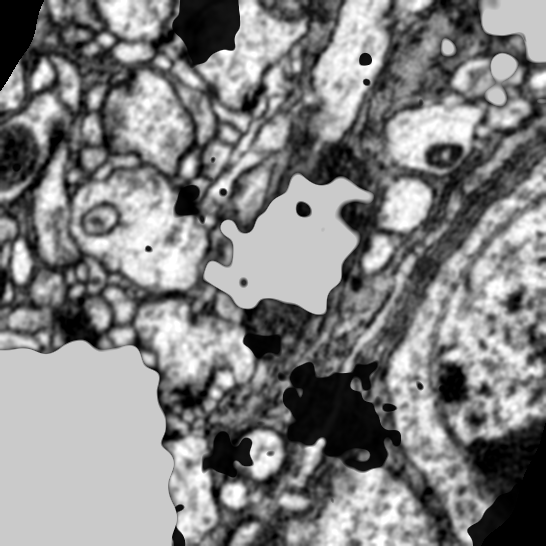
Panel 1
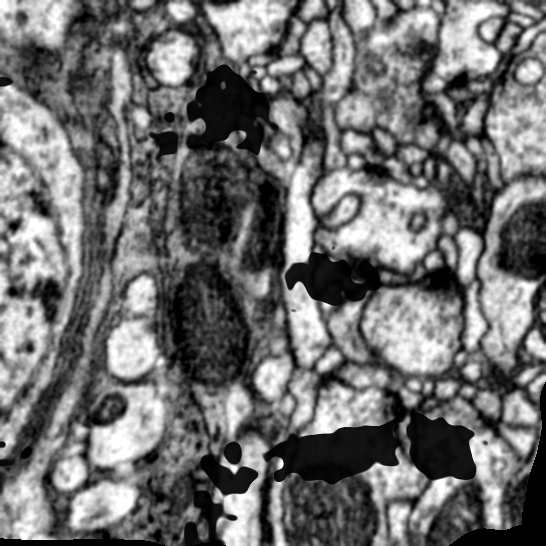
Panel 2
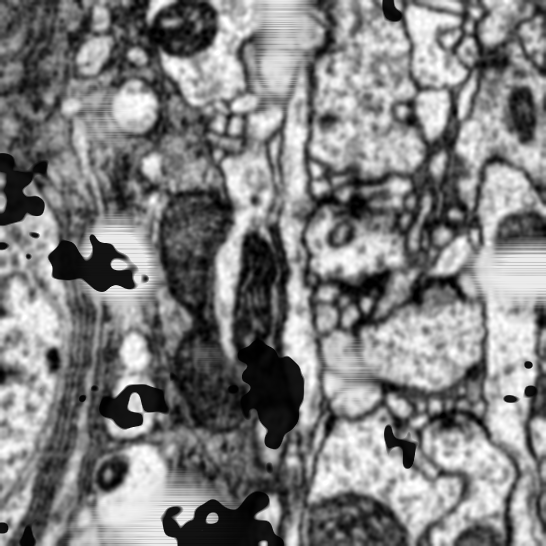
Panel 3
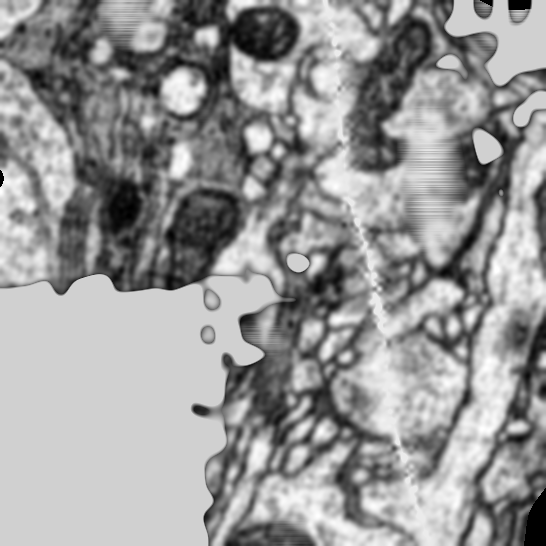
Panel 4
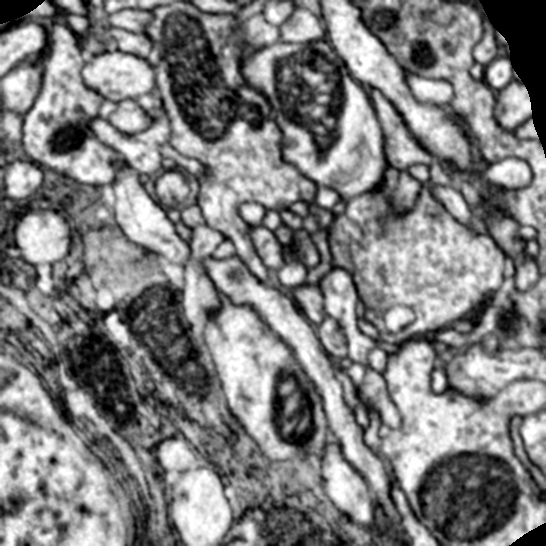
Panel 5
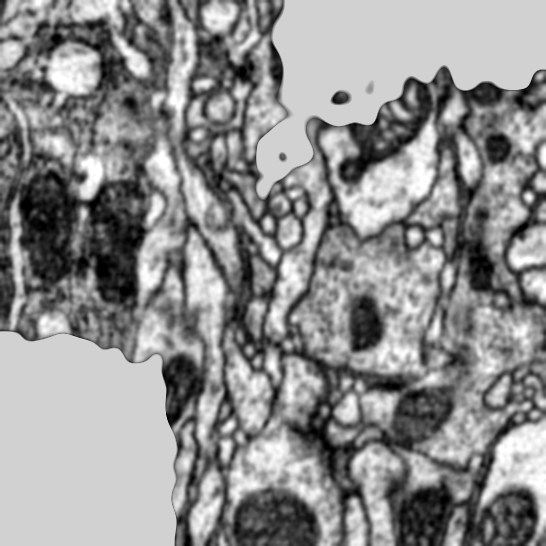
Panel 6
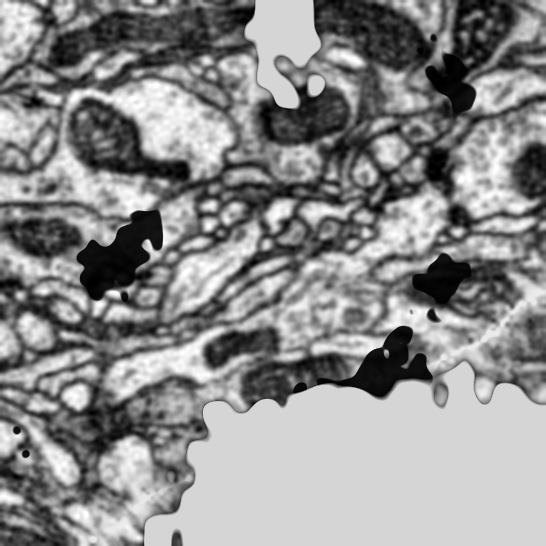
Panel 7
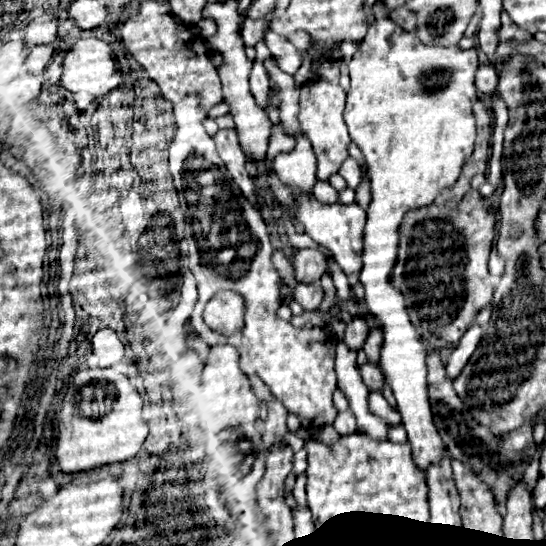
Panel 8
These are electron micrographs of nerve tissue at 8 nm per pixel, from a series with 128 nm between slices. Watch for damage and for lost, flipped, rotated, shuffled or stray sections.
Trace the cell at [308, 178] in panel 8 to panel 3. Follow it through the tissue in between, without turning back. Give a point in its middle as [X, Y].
[344, 195]

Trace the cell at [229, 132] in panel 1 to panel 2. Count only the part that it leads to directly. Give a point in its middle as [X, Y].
[310, 339]

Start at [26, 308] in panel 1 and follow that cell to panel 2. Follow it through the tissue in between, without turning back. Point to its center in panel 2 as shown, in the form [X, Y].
[458, 95]

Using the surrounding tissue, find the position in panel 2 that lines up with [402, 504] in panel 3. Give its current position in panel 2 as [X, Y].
[377, 481]

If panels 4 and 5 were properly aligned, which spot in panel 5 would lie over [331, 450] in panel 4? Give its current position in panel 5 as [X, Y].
[420, 369]

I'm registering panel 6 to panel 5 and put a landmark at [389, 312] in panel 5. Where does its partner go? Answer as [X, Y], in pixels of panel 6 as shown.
[325, 335]

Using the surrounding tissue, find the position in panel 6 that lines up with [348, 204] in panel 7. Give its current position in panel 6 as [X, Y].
[270, 337]

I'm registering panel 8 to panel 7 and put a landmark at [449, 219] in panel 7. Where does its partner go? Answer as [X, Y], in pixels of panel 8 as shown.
[314, 416]

